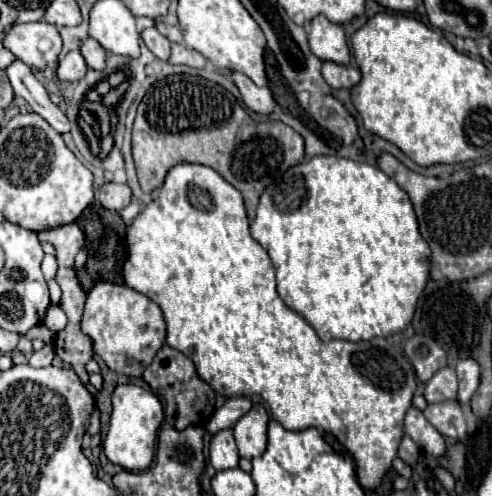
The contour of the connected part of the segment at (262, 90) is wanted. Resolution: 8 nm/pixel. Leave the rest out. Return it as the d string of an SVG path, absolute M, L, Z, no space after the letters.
M230 74L230 80L236 84L236 88L240 90L242 94L242 100L244 104L252 110L252 112L258 112L258 114L270 114L274 110L274 98L270 94L270 88L268 86L256 86L248 76L244 74Z

